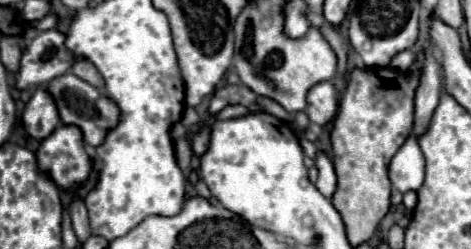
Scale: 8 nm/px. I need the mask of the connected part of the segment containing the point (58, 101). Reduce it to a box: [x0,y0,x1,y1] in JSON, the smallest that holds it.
[45,72,119,146]

